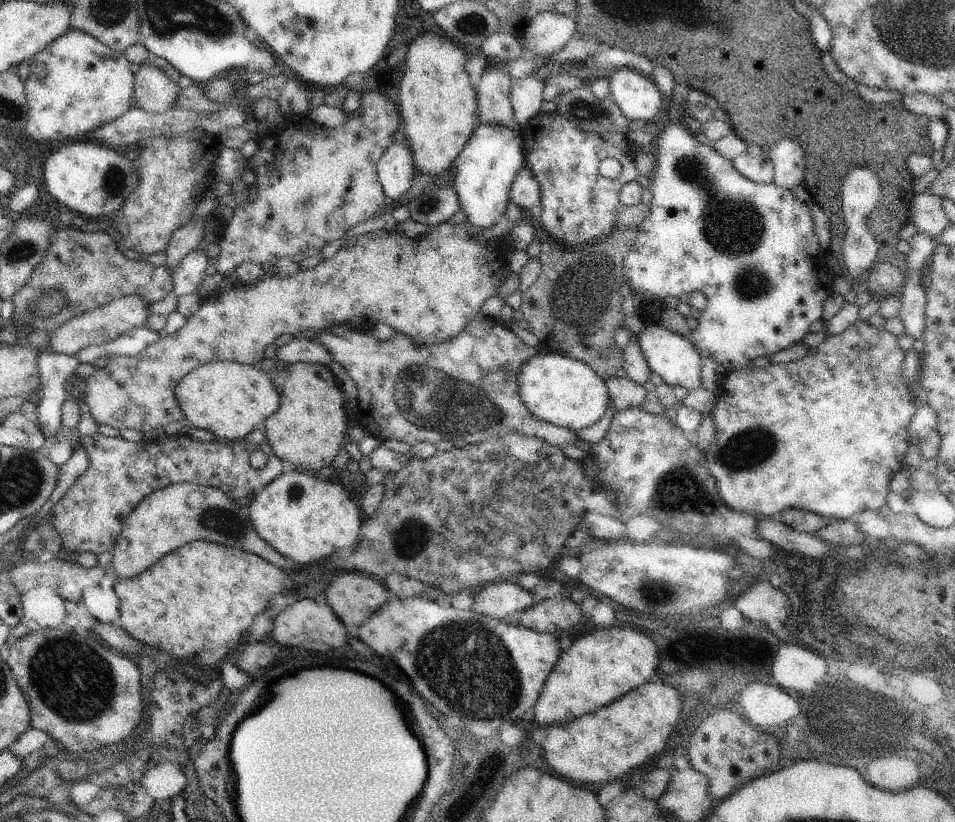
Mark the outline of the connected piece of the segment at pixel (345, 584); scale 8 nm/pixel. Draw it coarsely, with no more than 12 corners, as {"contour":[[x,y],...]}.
{"contour":[[364,573],[335,577],[325,592],[348,636],[392,598]]}

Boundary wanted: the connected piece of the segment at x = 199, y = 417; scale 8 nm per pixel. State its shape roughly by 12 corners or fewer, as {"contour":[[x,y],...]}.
{"contour":[[195,368],[173,395],[186,425],[242,442],[272,412],[264,372]]}

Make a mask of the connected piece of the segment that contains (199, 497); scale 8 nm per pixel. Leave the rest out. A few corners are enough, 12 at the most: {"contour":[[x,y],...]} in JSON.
{"contour":[[186,481],[140,501],[114,543],[116,580],[194,540],[281,569],[238,501]]}

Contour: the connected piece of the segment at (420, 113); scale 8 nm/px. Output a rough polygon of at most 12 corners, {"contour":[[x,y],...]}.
{"contour":[[426,32],[408,48],[400,127],[436,175],[478,115],[464,50]]}

